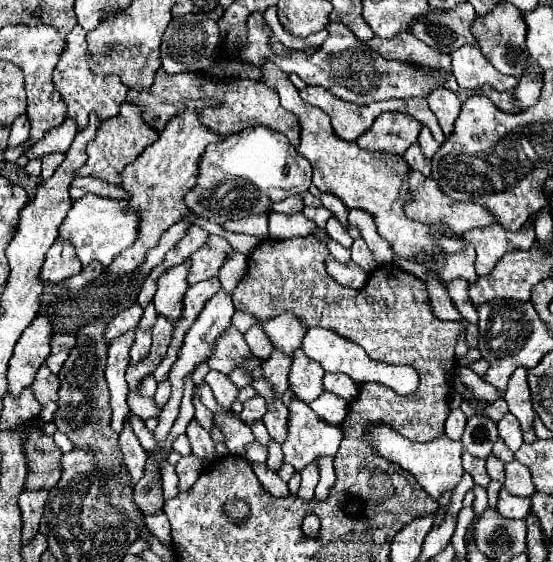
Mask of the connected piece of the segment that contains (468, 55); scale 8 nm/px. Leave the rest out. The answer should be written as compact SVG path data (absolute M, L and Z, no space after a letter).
M463 45L455 51L453 57L453 75L457 77L459 87L479 89L481 85L491 85L497 91L511 91L517 85L515 77L499 73L481 53L477 45Z

